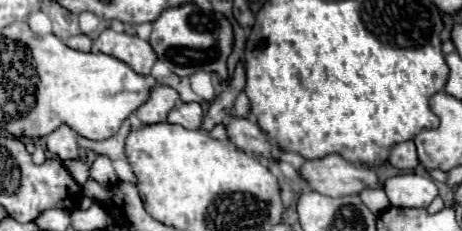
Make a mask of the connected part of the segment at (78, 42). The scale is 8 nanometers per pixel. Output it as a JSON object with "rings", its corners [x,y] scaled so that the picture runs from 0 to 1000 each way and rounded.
{"rings":[[[154,156],[154,165],[145,165],[141,173],[141,190],[149,199],[149,208],[162,208],[162,216],[175,216],[175,225],[193,225],[193,208],[197,208],[197,173],[193,173],[193,156]]]}

